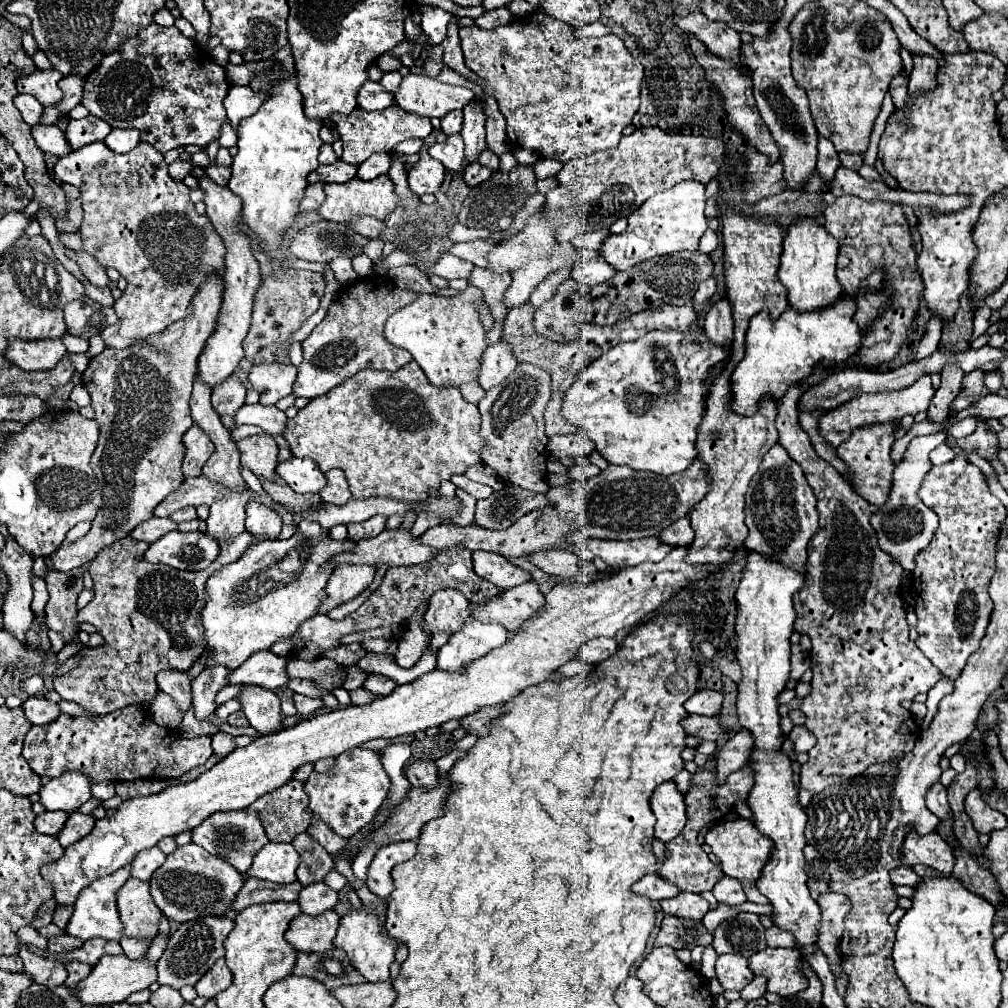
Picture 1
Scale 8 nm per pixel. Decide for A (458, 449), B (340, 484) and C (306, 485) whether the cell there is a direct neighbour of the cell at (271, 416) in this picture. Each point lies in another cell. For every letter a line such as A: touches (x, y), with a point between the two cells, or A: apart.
A: touches (284, 426)
B: apart
C: apart

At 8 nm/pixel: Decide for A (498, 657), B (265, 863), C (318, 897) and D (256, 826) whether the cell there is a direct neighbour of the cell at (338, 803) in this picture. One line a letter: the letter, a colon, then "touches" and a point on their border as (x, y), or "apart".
A: touches (347, 750)
B: apart
C: apart
D: apart

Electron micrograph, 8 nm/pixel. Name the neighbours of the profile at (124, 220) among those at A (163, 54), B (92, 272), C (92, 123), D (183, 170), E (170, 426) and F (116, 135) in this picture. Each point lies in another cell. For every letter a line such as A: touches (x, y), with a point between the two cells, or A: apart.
A: touches (153, 146)
B: touches (94, 258)
C: touches (87, 144)
D: touches (171, 176)
E: touches (186, 309)
F: touches (119, 152)

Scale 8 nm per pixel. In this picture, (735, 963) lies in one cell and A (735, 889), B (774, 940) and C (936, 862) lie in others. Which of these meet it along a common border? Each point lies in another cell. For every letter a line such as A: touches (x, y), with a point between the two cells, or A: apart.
A: apart
B: apart
C: apart

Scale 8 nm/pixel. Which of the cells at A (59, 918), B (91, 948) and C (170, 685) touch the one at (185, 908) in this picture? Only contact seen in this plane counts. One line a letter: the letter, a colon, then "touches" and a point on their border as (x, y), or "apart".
A: apart
B: apart
C: apart

